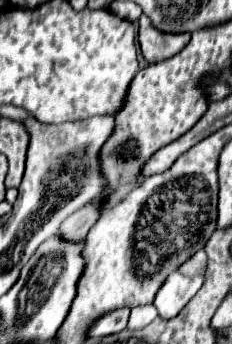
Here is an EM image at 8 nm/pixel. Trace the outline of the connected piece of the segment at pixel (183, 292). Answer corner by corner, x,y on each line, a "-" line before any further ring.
175,271
164,281
164,285
160,287
160,293
156,295
154,307
158,309
160,317
170,319
176,313
180,313
180,309
198,293
198,289
202,287
202,277
186,277
182,279
179,272

